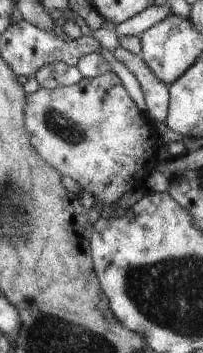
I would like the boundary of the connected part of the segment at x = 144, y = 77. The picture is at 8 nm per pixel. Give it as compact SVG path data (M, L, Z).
M117 46L113 51L114 58L136 78L144 94L146 117L151 123L164 122L167 117L169 94L167 86L154 78L150 69L142 62L138 54L132 54Z

